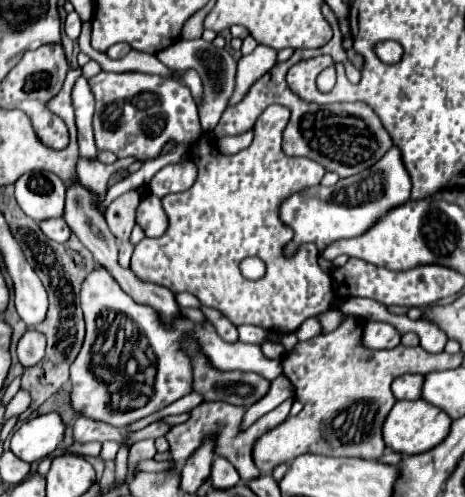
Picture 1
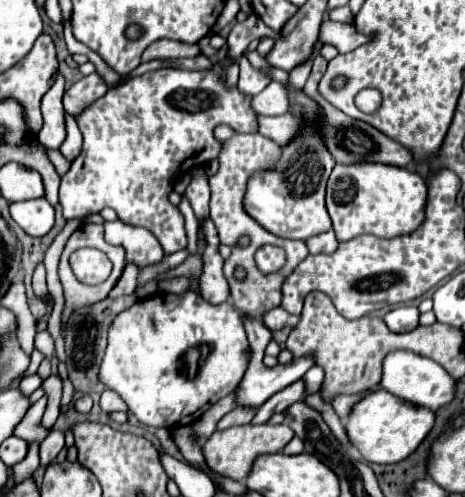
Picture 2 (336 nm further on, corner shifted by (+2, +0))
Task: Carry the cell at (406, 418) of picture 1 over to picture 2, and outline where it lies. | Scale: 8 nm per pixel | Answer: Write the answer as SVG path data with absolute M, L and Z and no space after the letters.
M376 388L352 406L346 424L346 434L350 444L362 454L366 462L396 464L408 458L418 448L418 444L428 436L432 426L434 426L432 410L406 402L398 396L392 396L384 388Z

